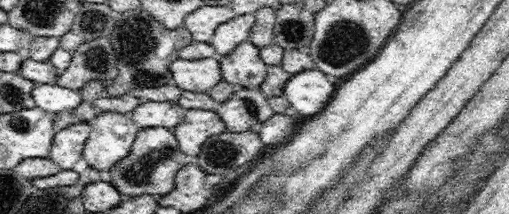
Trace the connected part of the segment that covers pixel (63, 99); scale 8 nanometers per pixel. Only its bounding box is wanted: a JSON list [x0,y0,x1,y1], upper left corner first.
[32,83,81,112]

